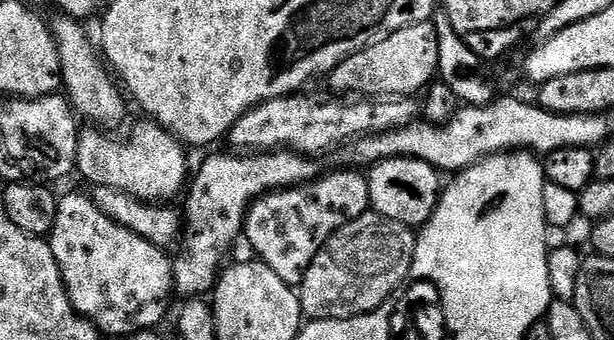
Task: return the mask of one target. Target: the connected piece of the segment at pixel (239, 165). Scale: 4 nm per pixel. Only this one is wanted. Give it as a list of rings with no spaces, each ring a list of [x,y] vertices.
[[[228,151],[229,153],[217,153],[214,157],[209,157],[201,166],[197,169],[197,174],[192,174],[191,180],[187,185],[187,194],[189,193],[189,198],[185,201],[185,209],[183,208],[183,245],[185,241],[185,250],[182,251],[178,257],[175,257],[173,261],[173,287],[178,294],[182,293],[182,298],[185,299],[197,299],[202,295],[208,294],[212,290],[213,286],[216,285],[219,276],[219,270],[222,268],[221,260],[225,257],[225,252],[233,245],[233,240],[236,237],[240,238],[242,236],[245,227],[245,216],[249,213],[249,206],[253,202],[259,200],[260,197],[264,197],[267,193],[272,193],[279,189],[287,189],[290,187],[296,187],[299,185],[306,184],[318,176],[319,170],[317,170],[317,161],[310,159],[299,153],[291,153],[288,151],[274,151],[272,153],[254,153],[252,155],[238,155],[236,152]]]

